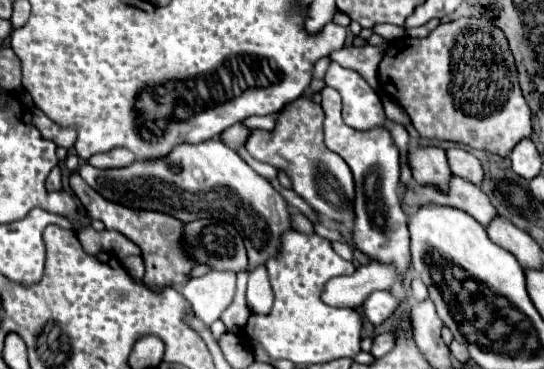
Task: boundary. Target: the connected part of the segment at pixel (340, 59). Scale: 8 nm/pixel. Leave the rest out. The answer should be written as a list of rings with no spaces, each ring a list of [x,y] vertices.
[[[382,44],[380,48],[376,46],[350,46],[350,48],[342,48],[336,54],[332,54],[330,58],[336,60],[340,66],[352,68],[362,72],[362,76],[368,80],[368,84],[372,88],[378,88],[378,64],[384,56],[388,44]]]

